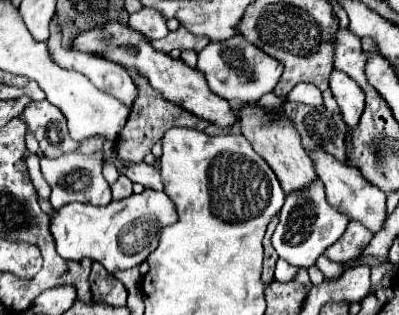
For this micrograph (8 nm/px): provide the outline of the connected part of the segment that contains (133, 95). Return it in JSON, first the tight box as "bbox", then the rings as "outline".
{"bbox":[49,21,137,107],"outline":[[[51,21],[51,37],[49,37],[49,49],[53,59],[65,67],[75,69],[91,79],[95,87],[105,91],[107,95],[121,99],[121,103],[127,103],[131,107],[137,99],[137,83],[131,79],[131,75],[117,63],[99,59],[87,53],[77,53],[71,49],[61,47],[61,33],[57,29],[57,23]]]}

